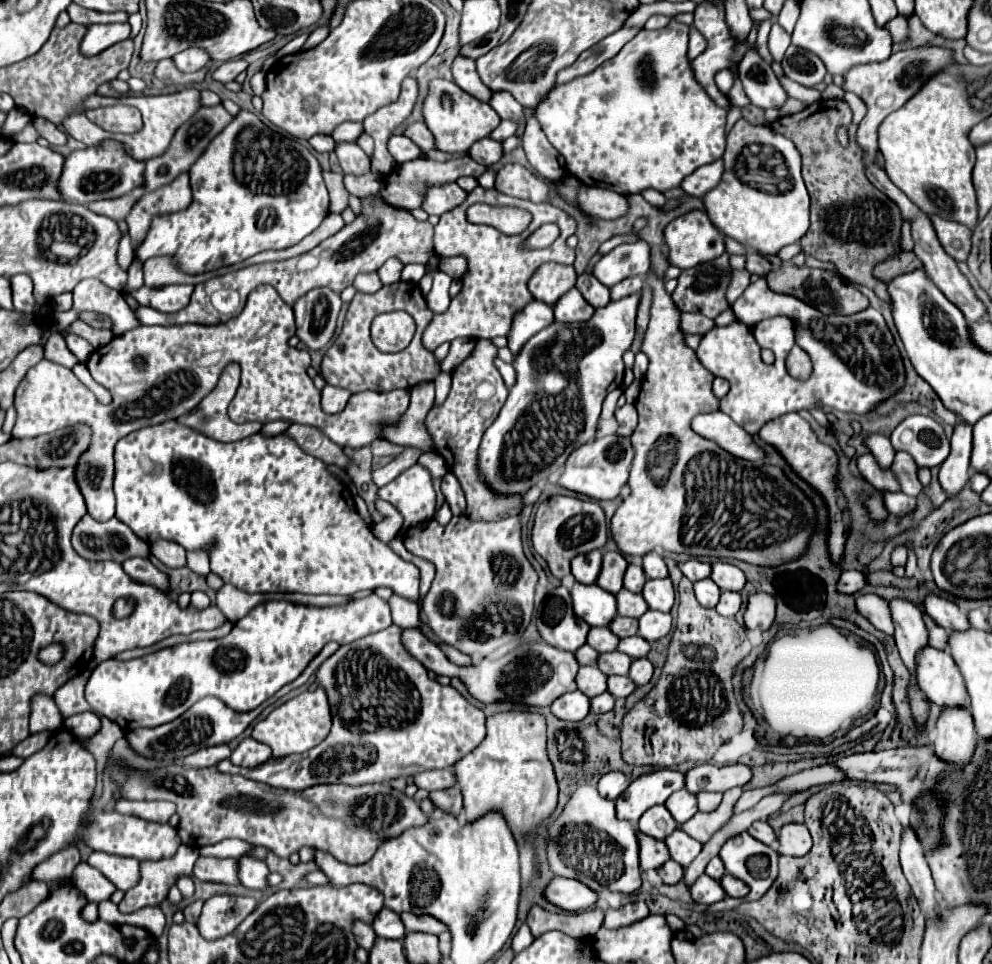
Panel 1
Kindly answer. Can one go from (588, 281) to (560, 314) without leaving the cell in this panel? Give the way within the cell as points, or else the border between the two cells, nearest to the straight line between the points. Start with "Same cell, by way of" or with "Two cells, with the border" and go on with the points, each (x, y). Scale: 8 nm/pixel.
Two cells, with the border (575, 288), (596, 309)

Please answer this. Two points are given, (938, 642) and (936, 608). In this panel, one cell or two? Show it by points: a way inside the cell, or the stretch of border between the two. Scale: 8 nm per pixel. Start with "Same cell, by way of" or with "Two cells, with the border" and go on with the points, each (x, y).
Two cells, with the border (925, 612), (928, 614), (928, 617), (930, 617), (930, 619), (933, 619), (939, 626), (942, 626), (946, 631), (949, 631)

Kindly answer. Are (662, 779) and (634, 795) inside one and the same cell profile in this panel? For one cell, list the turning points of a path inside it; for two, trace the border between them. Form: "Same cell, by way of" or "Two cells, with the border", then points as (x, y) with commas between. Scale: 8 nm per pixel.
Same cell, by way of (646, 785)

